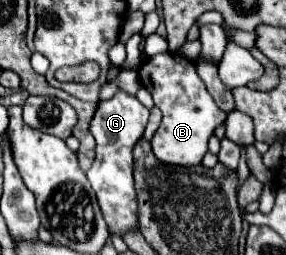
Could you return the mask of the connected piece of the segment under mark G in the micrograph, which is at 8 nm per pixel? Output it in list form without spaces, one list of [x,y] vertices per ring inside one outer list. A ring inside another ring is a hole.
[[[117,92],[111,100],[103,100],[97,104],[95,116],[91,120],[91,134],[97,142],[97,156],[93,166],[87,172],[87,178],[97,194],[99,208],[107,222],[111,236],[123,236],[127,232],[139,230],[137,218],[137,192],[133,184],[133,146],[141,140],[143,130],[147,126],[149,110],[131,94]]]

